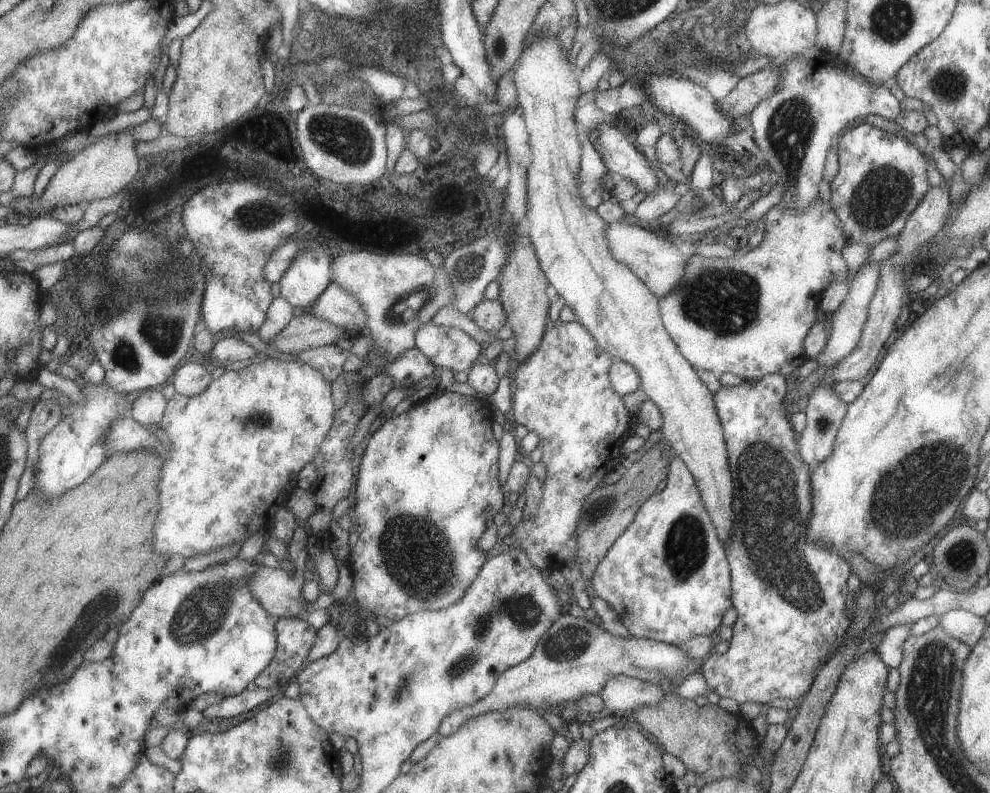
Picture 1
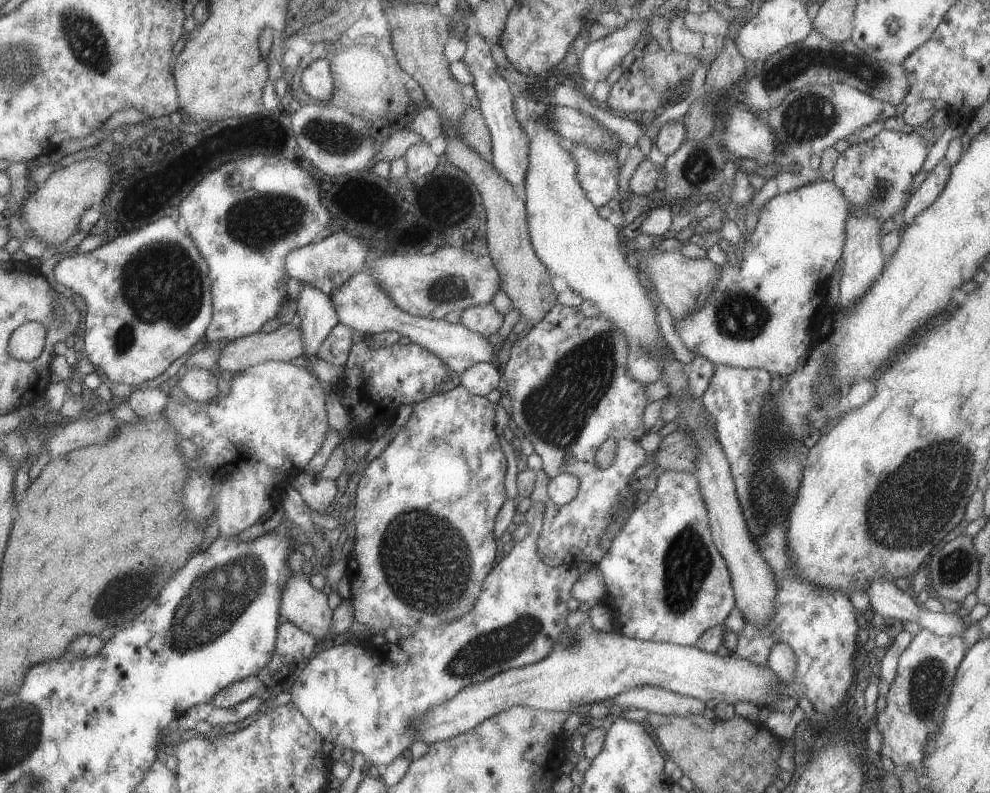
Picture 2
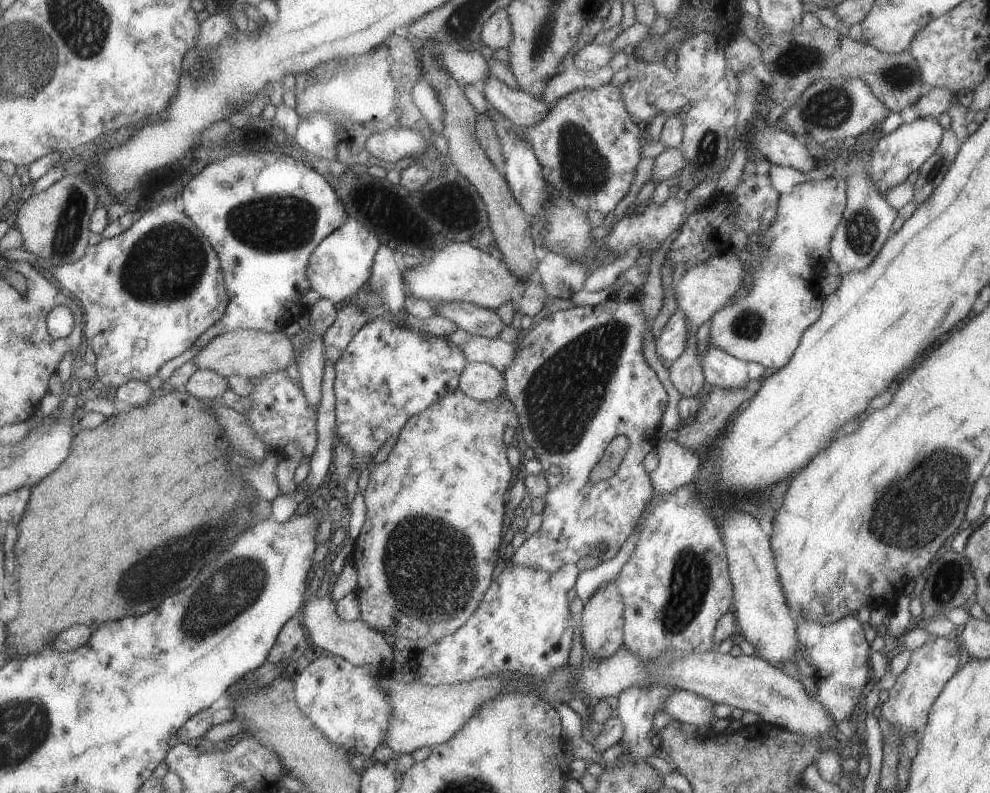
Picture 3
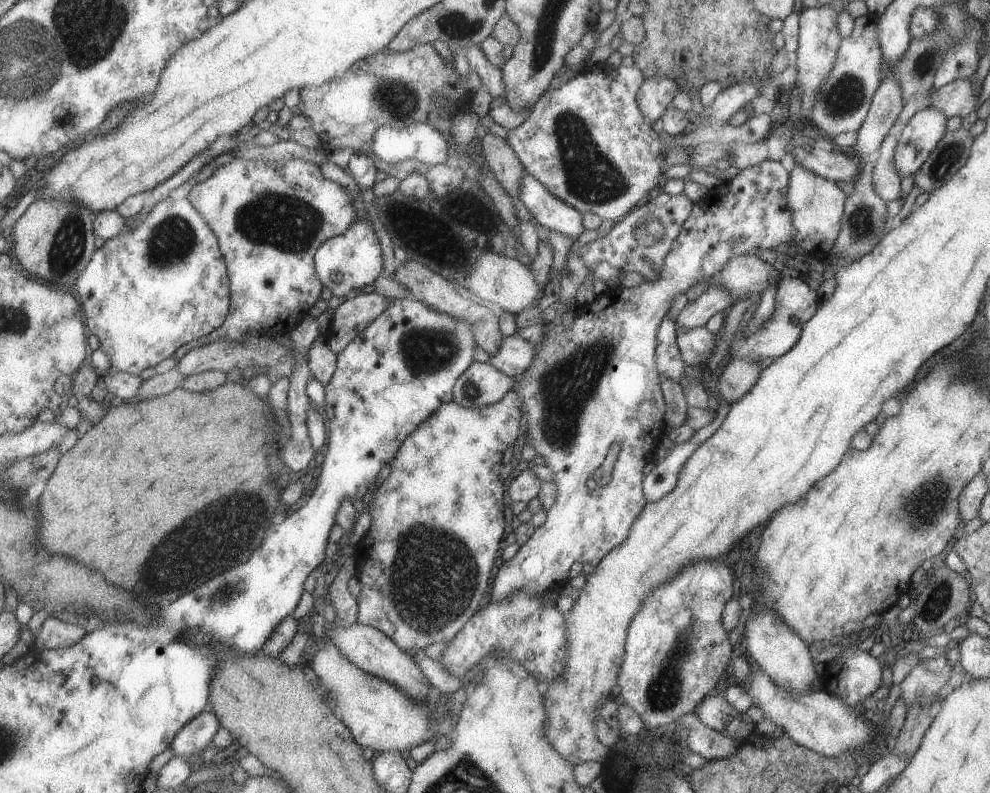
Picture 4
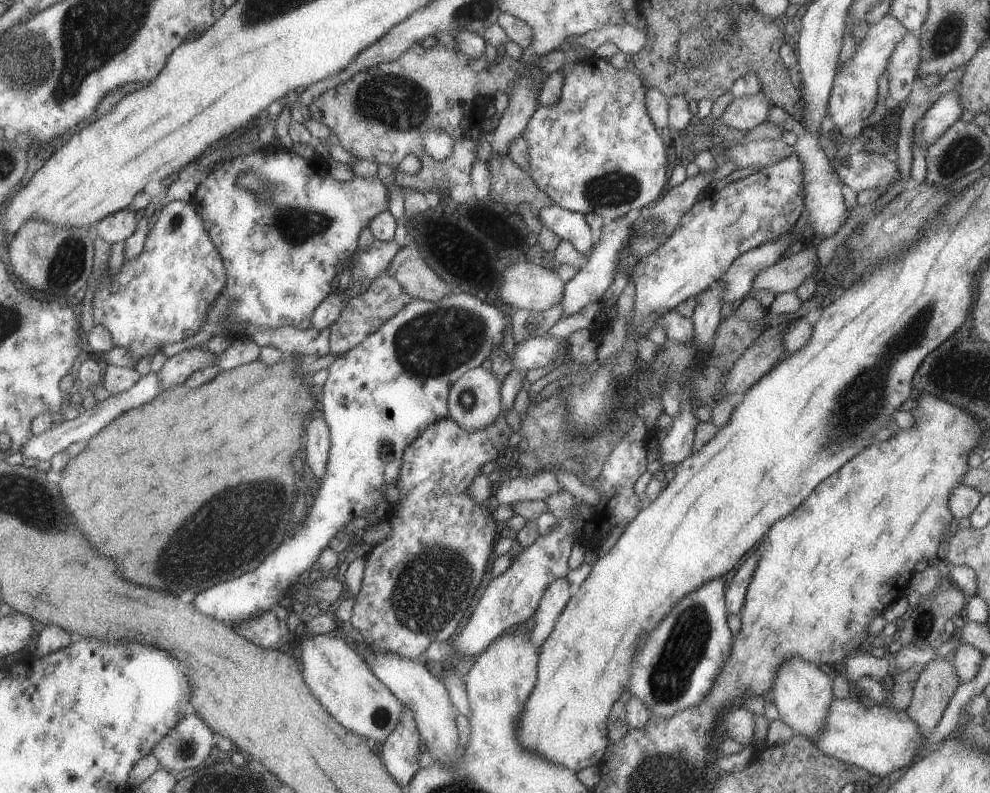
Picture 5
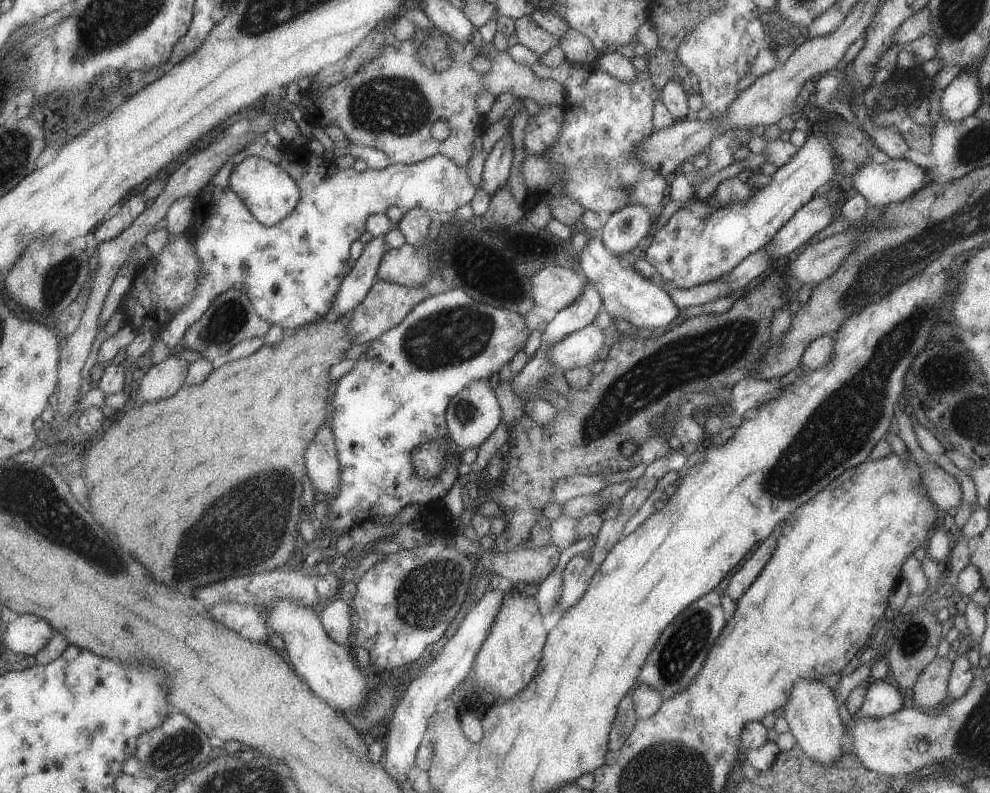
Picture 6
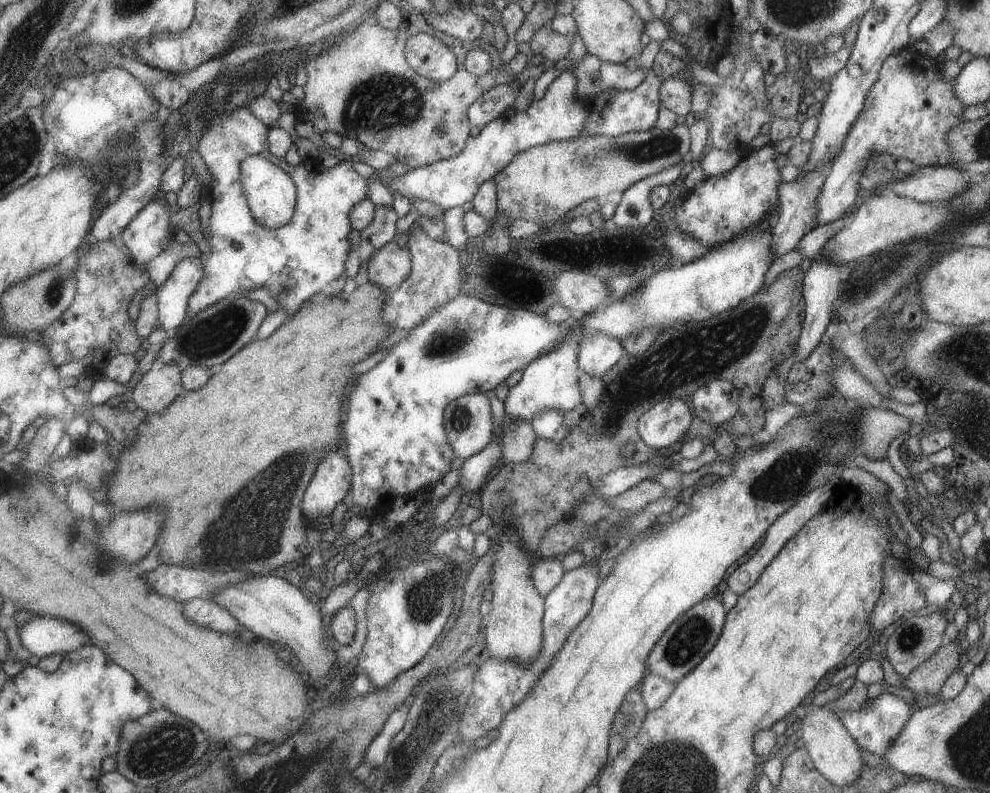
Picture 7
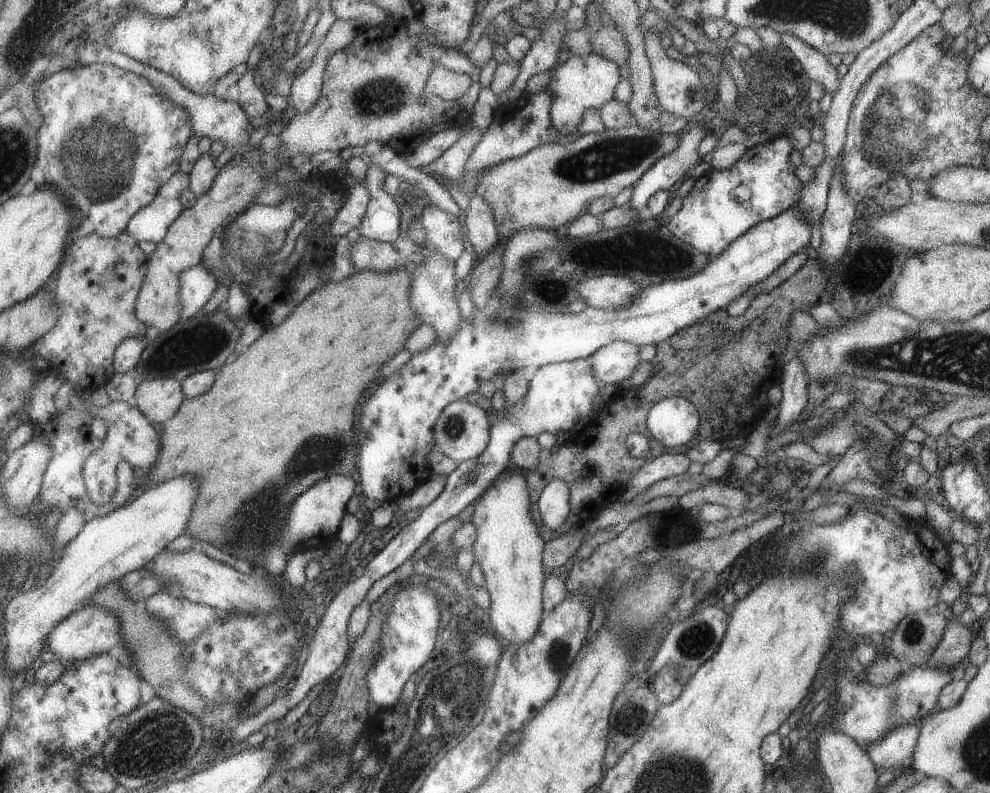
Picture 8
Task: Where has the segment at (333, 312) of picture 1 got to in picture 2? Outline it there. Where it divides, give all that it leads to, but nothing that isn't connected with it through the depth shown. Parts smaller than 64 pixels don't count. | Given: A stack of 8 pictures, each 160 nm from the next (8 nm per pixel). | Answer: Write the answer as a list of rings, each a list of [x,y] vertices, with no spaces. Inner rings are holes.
[[[367,269],[347,278],[343,286],[331,294],[330,300],[333,302],[339,324],[345,324],[351,330],[361,332],[364,336],[394,331],[401,336],[403,341],[421,346],[431,354],[435,354],[437,358],[441,358],[441,362],[453,372],[455,377],[461,376],[463,371],[473,364],[498,365],[499,361],[496,358],[498,350],[489,344],[487,338],[468,330],[460,323],[448,324],[441,319],[415,317],[403,312],[401,308],[393,306],[393,302],[387,298],[387,294],[377,284],[373,284],[373,278]]]

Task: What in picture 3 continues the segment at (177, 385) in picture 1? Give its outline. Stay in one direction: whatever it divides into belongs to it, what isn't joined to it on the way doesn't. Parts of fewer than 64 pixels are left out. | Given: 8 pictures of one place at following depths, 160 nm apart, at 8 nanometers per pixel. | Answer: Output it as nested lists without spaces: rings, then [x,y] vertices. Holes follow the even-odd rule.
[[[196,369],[183,390],[201,401],[219,400],[227,389],[226,380],[208,369]]]

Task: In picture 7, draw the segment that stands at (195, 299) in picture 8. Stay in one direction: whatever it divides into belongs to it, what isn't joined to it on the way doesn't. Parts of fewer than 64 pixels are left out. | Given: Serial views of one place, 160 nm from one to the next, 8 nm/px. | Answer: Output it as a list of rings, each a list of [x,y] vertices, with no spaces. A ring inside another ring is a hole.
[[[197,257],[183,258],[175,263],[165,282],[154,291],[161,329],[166,331],[180,326],[187,316],[188,298],[195,292],[203,275]]]

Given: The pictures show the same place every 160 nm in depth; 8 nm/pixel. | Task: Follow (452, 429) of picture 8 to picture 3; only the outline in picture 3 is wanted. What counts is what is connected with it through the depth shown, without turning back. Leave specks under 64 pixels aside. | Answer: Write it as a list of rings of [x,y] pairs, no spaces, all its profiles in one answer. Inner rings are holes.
[[[468,363],[458,379],[458,390],[475,401],[491,401],[504,390],[504,377],[486,363]]]

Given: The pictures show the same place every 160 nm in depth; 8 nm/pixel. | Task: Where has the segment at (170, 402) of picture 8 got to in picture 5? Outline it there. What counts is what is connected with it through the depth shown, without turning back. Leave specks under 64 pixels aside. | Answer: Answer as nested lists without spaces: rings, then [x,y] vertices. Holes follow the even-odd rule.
[[[200,347],[183,350],[167,358],[161,370],[156,373],[159,386],[161,389],[167,389],[183,385],[193,372],[215,365],[215,360],[217,360],[215,354],[201,350]]]

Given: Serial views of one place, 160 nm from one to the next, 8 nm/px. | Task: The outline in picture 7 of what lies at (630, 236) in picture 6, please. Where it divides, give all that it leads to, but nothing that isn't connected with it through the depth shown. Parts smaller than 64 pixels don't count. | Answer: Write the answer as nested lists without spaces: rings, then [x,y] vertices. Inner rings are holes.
[[[678,163],[660,170],[657,174],[638,180],[635,184],[626,188],[621,195],[620,202],[614,209],[611,222],[616,227],[637,232],[645,227],[653,216],[653,209],[649,200],[649,193],[656,186],[669,186],[681,175],[681,167],[684,163]]]

